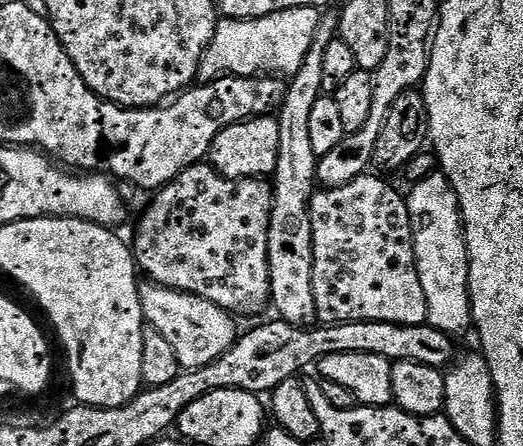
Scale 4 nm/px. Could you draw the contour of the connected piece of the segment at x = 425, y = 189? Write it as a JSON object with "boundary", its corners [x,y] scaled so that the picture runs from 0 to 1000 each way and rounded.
{"boundary":[[[834,390],[797,406],[793,424],[788,426],[786,439],[782,430],[776,451],[793,536],[793,594],[805,623],[805,650],[813,650],[816,724],[836,740],[853,744],[864,758],[876,756],[876,744],[902,733],[901,652],[893,639],[901,587],[893,572],[893,534],[885,527],[885,482],[878,478],[878,437],[866,426],[853,395]]]}

